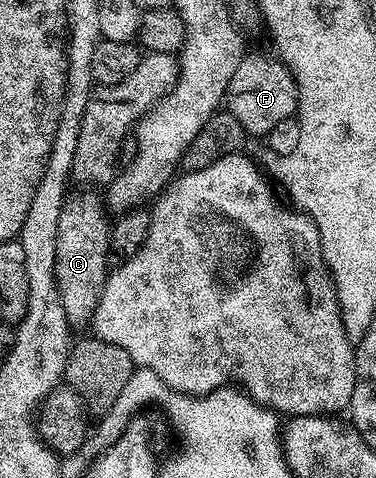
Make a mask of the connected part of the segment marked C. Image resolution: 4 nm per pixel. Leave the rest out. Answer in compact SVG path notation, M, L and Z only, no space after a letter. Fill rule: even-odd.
M82 190L79 196L67 195L60 210L60 219L56 225L56 264L54 278L56 290L60 296L60 306L64 308L66 321L71 326L89 325L94 311L100 302L100 294L106 285L108 267L106 260L110 256L110 226L103 203L90 193Z

